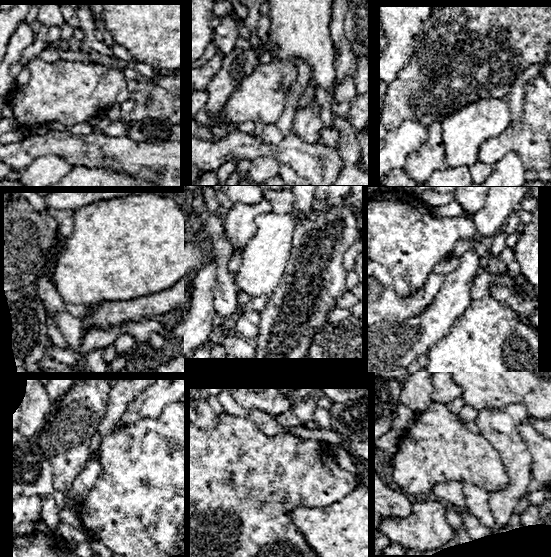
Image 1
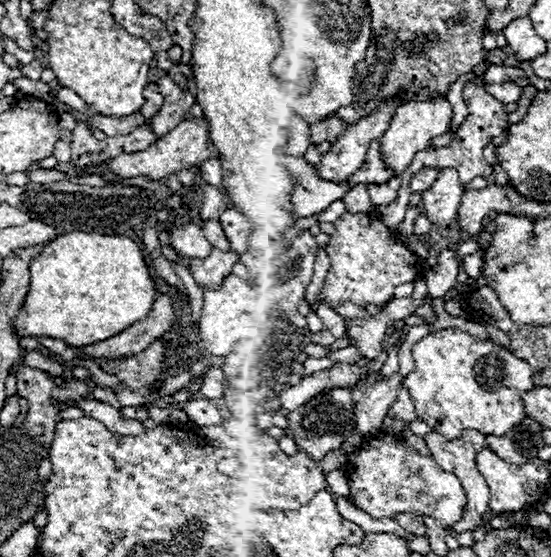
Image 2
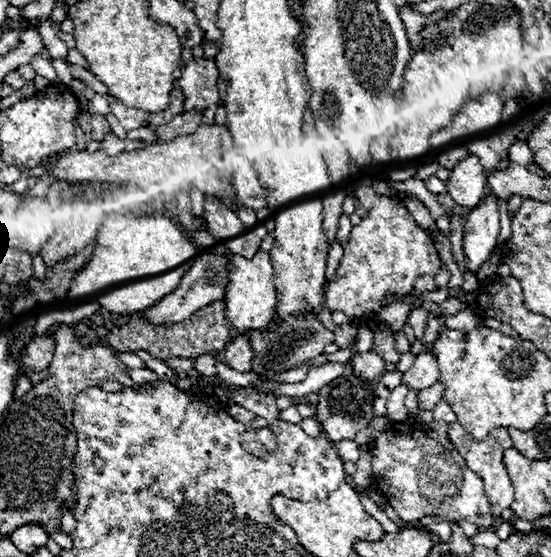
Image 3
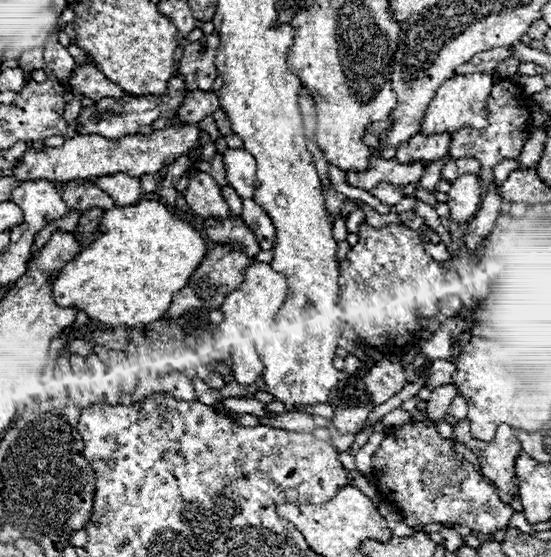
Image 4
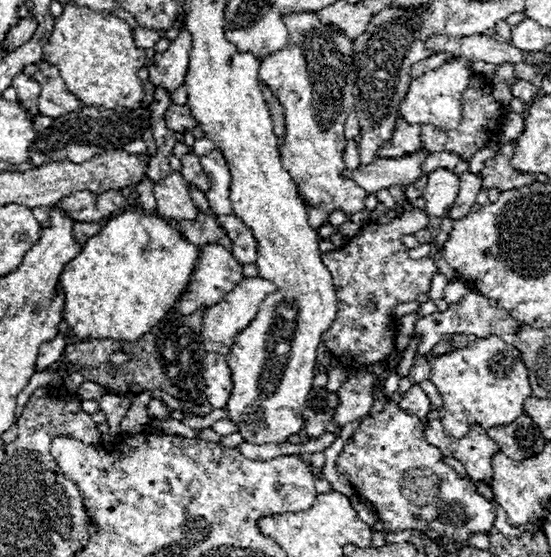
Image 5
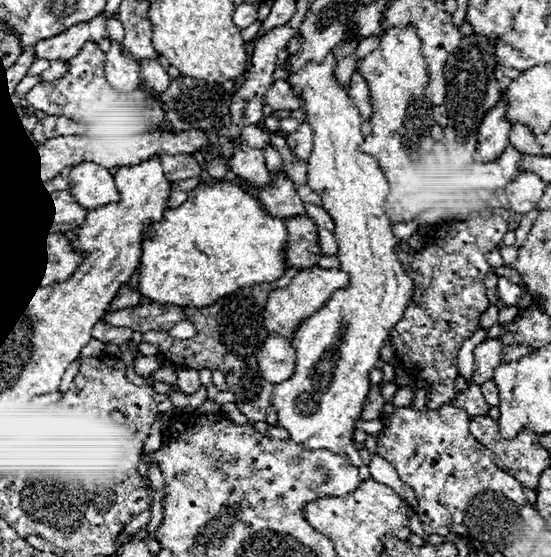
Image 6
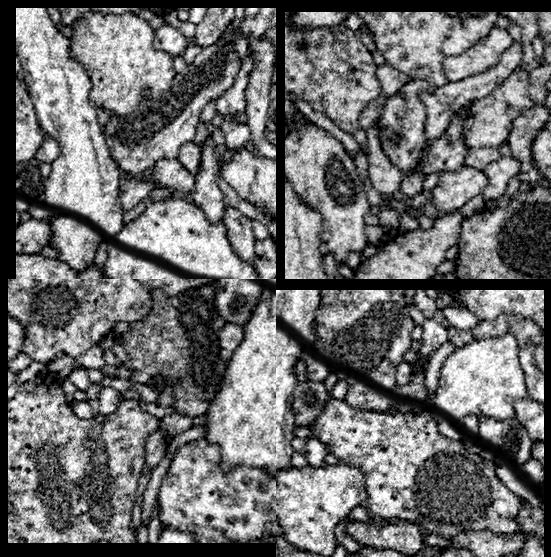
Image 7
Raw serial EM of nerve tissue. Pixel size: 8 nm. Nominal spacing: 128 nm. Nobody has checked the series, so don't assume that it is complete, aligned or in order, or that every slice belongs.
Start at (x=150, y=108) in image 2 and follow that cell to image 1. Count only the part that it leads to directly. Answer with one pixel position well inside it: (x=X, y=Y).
(x=225, y=36)

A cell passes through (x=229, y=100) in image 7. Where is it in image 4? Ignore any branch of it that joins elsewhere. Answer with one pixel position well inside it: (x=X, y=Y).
(x=197, y=105)

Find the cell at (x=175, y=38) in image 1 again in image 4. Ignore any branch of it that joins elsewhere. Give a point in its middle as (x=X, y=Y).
(x=126, y=37)

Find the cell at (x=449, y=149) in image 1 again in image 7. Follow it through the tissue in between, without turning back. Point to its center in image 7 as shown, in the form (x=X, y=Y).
(x=478, y=59)

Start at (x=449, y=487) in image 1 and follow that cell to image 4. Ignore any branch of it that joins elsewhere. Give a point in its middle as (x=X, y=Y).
(x=454, y=540)

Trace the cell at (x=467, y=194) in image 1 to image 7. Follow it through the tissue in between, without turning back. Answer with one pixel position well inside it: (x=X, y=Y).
(x=454, y=190)

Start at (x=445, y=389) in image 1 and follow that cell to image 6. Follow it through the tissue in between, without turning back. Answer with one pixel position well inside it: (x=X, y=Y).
(x=470, y=400)

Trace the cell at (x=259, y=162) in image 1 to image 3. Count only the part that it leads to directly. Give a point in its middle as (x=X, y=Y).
(x=250, y=193)

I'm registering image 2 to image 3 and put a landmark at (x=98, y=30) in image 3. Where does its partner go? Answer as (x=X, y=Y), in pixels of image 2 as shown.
(x=72, y=39)

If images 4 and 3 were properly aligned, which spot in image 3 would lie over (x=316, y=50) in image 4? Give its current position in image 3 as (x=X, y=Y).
(x=322, y=61)

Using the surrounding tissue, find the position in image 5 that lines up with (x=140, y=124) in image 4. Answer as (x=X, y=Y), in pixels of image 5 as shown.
(x=108, y=143)

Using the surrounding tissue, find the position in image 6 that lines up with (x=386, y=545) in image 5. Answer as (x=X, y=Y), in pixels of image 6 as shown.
(x=422, y=546)

